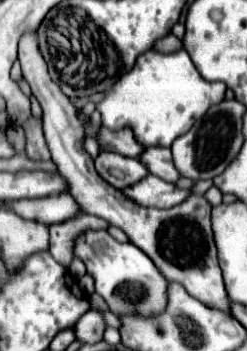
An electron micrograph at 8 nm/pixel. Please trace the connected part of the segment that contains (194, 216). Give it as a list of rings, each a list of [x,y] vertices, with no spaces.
[[[24,33],[18,45],[18,59],[22,63],[22,75],[30,83],[34,97],[42,105],[42,119],[44,119],[44,137],[50,147],[52,161],[58,165],[58,171],[70,185],[70,195],[78,201],[80,209],[88,215],[102,217],[112,225],[120,227],[130,243],[140,247],[160,269],[160,273],[168,281],[178,281],[182,287],[196,299],[222,309],[228,313],[230,297],[226,295],[222,271],[216,259],[216,245],[210,227],[210,209],[204,195],[190,195],[188,201],[170,207],[170,209],[156,209],[156,207],[140,207],[132,199],[124,197],[118,189],[112,189],[94,169],[92,157],[84,151],[84,125],[78,119],[76,107],[70,99],[60,91],[56,83],[52,83],[48,75],[48,65],[38,49],[36,33]]]

